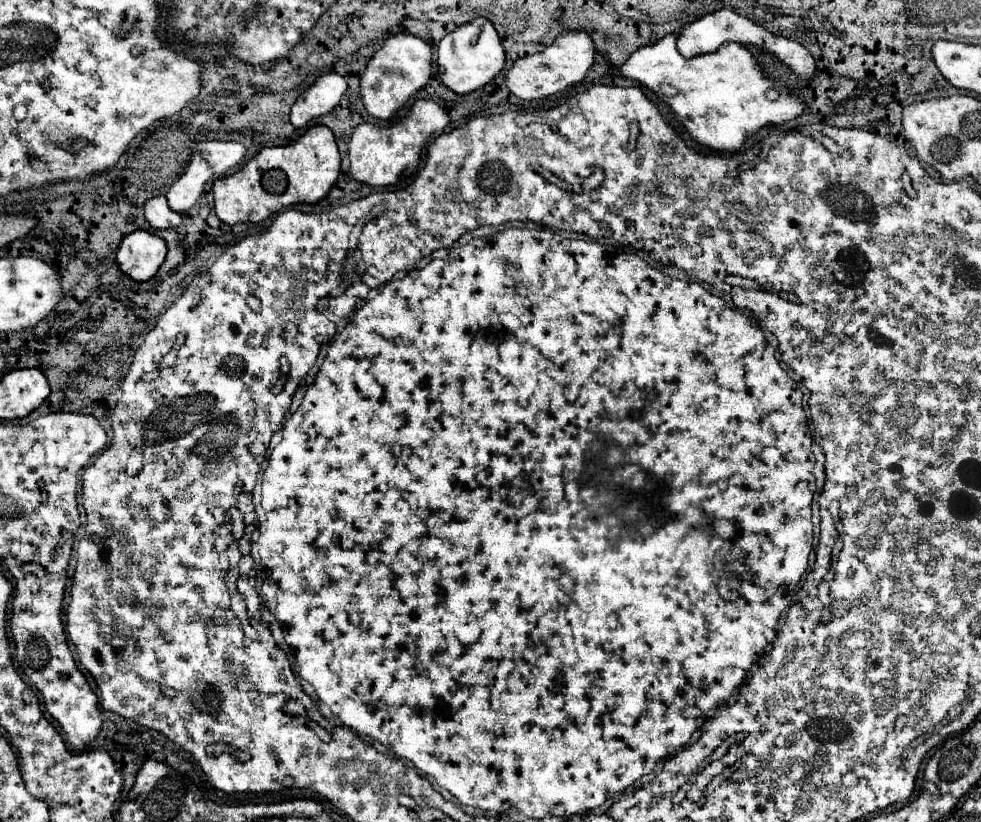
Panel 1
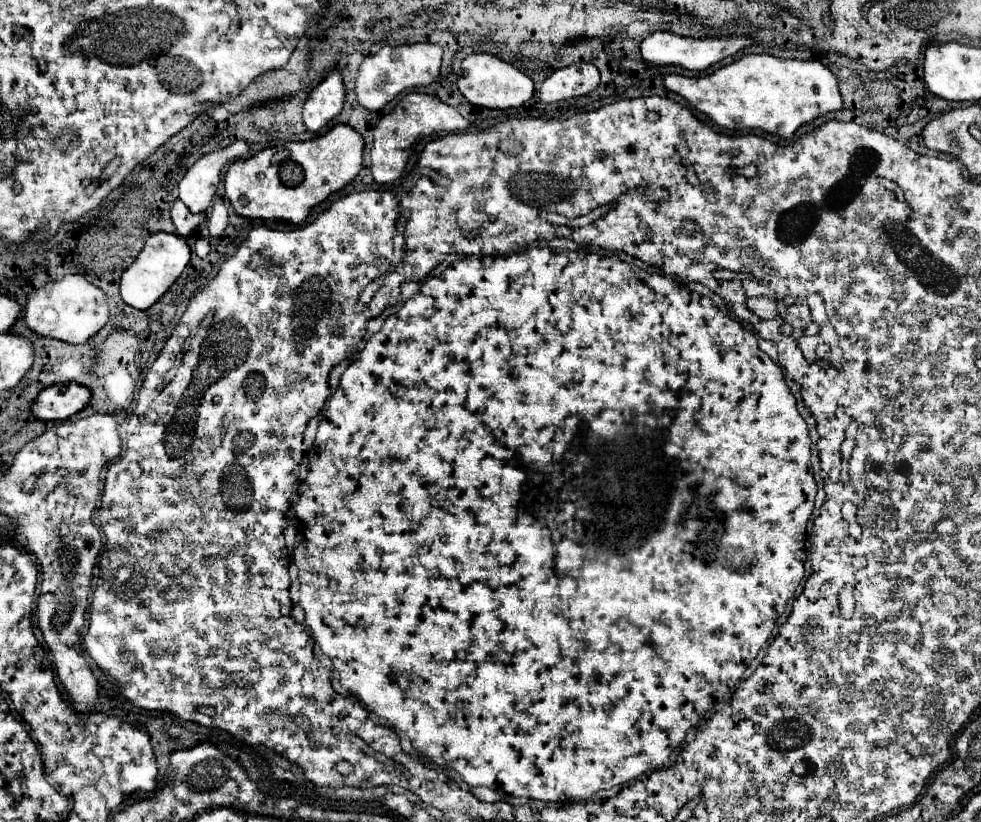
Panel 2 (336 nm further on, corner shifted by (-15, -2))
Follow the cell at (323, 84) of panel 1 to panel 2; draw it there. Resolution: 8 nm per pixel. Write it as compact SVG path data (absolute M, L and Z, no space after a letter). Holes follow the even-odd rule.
M332 72L306 98L306 104L302 110L306 128L310 132L318 132L332 118L336 118L342 112L344 96L346 96L346 92L344 92L342 76L340 76L340 72Z

